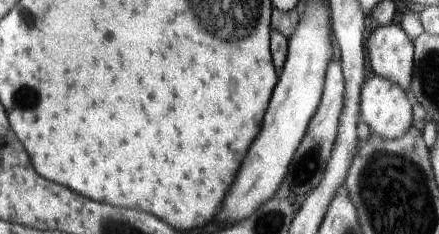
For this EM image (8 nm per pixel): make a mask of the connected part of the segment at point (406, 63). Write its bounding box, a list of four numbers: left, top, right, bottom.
[365,23,414,94]

